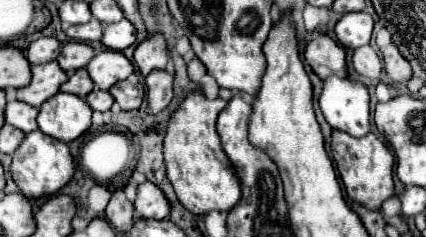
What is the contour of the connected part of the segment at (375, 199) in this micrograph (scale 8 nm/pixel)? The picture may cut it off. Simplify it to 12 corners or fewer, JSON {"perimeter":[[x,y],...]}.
{"perimeter":[[332,130],[330,154],[350,200],[394,194],[394,154],[374,132]]}

